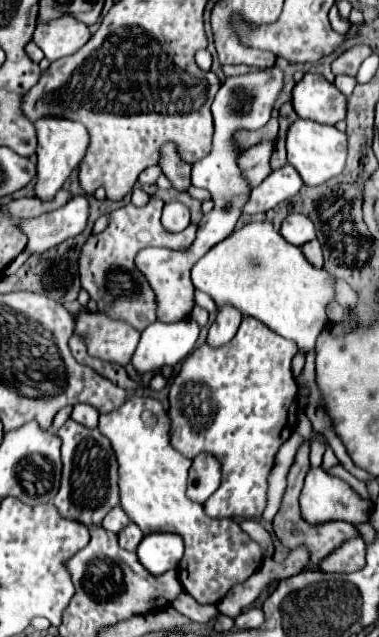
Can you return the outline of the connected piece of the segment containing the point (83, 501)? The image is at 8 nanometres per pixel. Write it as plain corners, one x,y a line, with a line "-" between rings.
67,420
57,432
61,438
61,488
53,500
61,518
77,520
85,526
93,526
93,512
109,512
119,504
119,466
109,438
105,438
99,428
85,428
73,420

